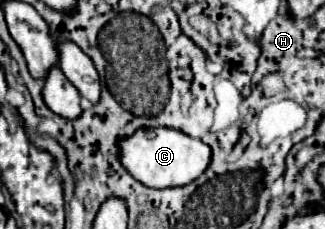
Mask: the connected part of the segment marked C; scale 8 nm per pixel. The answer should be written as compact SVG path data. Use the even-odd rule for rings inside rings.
M170 127L156 129L138 129L132 135L118 139L118 159L124 169L142 185L164 189L164 187L182 187L194 181L210 163L210 147L200 139L192 139L186 133Z

